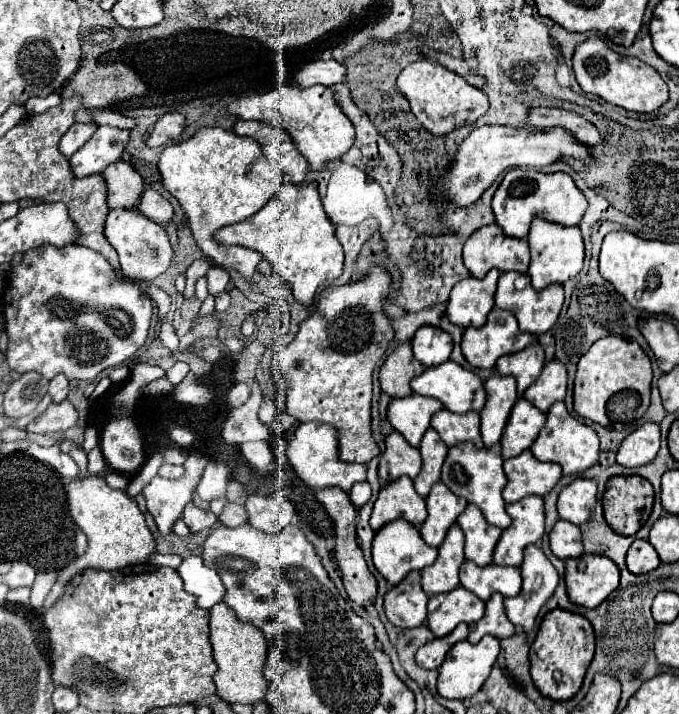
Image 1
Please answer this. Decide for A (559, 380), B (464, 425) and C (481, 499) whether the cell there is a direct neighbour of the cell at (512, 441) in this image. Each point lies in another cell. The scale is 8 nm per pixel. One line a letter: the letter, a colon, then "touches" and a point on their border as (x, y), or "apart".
A: touches (534, 405)
B: apart
C: touches (501, 451)

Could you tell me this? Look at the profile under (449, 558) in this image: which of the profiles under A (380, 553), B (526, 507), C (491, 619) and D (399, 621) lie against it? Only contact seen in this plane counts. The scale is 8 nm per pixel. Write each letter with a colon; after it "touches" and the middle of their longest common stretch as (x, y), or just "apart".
A: touches (433, 562)
B: apart
C: apart
D: touches (421, 586)

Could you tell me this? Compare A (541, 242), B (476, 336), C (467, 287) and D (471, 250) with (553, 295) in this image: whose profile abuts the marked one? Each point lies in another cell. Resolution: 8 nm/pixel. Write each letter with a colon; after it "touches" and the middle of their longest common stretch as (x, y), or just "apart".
A: touches (544, 287)
B: touches (516, 321)
C: touches (496, 289)
D: touches (514, 271)

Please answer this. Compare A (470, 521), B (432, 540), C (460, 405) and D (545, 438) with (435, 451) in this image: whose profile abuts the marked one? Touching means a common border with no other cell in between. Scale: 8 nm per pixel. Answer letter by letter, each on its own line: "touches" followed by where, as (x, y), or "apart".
A: apart
B: touches (431, 488)
C: apart
D: apart

